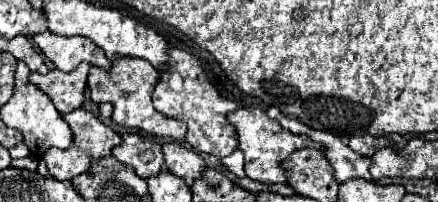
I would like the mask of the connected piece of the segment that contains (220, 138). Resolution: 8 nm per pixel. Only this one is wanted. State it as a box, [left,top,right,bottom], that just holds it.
[152,49,240,157]

